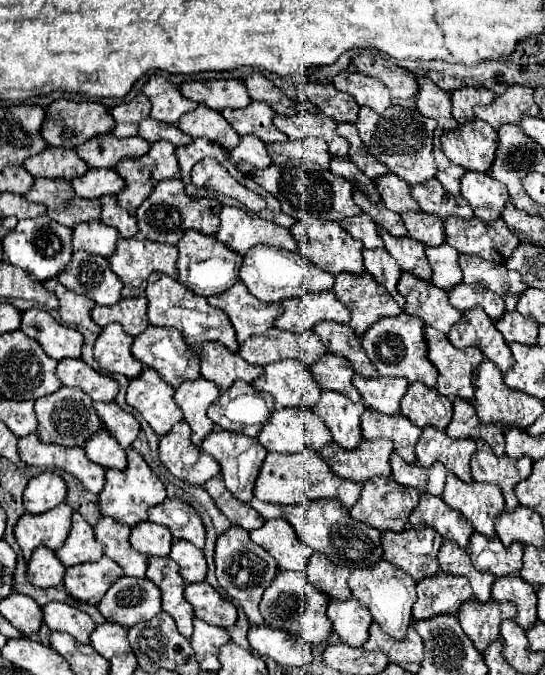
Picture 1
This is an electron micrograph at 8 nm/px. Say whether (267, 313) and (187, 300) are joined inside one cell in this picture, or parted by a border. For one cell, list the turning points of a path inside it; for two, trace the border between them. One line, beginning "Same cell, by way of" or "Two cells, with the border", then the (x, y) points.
Two cells, with the border (207, 299), (208, 304), (210, 304), (210, 306), (222, 309), (228, 315), (231, 325), (234, 327), (236, 333), (236, 340), (241, 345)

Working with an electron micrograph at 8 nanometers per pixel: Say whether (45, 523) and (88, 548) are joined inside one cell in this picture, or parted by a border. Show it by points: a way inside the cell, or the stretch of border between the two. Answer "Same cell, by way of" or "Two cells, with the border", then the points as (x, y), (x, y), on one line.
Two cells, with the border (55, 551), (58, 551), (64, 545), (64, 542), (66, 542), (68, 536), (70, 535), (73, 511)

